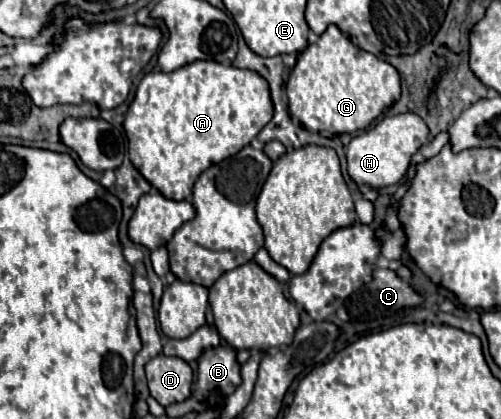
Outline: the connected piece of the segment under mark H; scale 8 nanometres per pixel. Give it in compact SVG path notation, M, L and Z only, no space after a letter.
M411 111L381 119L373 129L369 129L369 131L351 139L351 143L347 147L349 177L359 187L369 185L373 189L389 187L389 185L399 183L407 173L411 155L427 141L427 137L429 137L427 125L423 123L423 119L419 119L419 115L415 115Z

